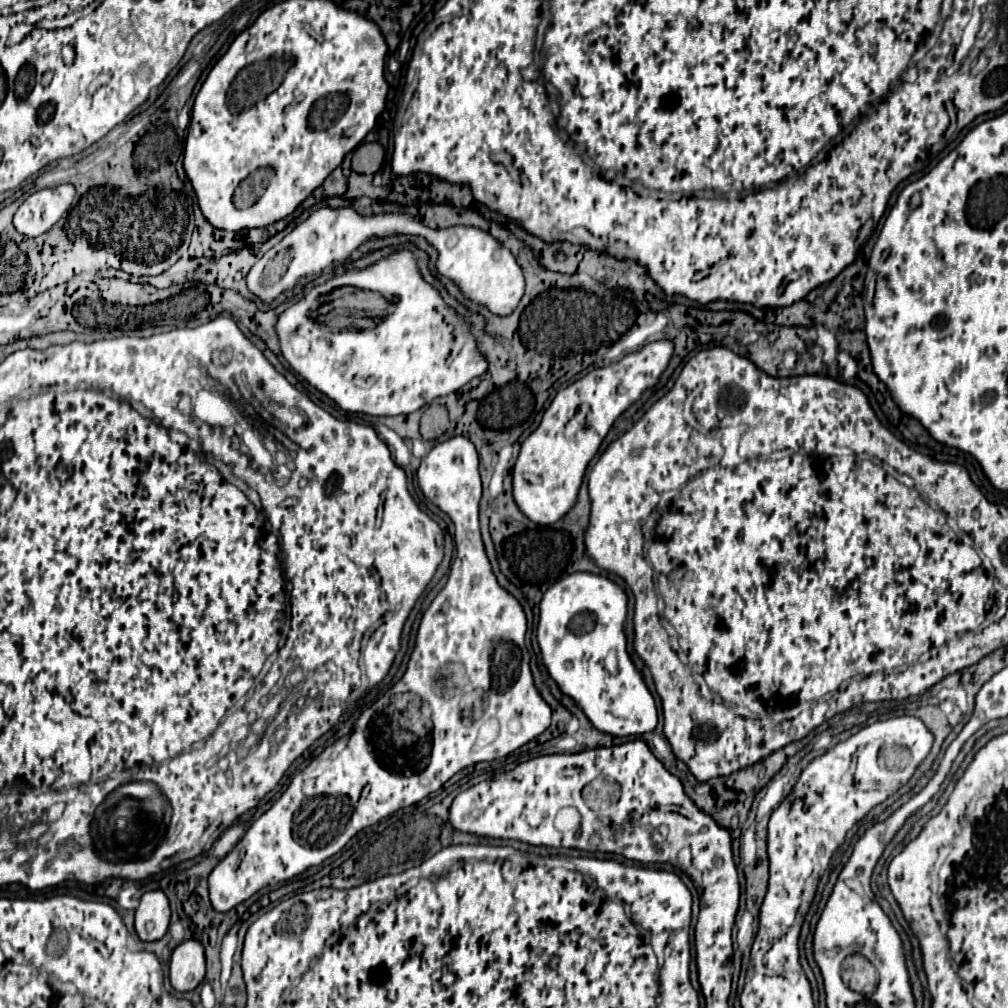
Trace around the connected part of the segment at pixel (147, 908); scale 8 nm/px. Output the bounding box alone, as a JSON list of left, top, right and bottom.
[136,890,170,940]

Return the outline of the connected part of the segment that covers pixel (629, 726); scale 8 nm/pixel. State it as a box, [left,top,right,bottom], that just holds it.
[536,572,658,736]

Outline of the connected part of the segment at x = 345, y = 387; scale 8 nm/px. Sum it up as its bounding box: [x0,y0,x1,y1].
[276,250,488,416]

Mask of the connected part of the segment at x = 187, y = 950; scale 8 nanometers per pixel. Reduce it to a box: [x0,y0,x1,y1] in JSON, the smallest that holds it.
[170,940,206,990]

